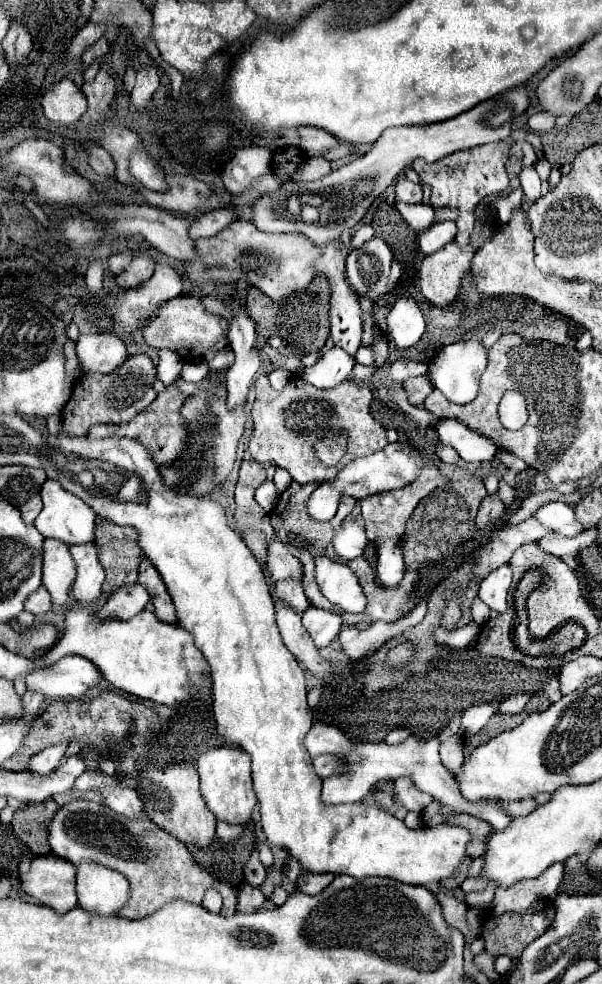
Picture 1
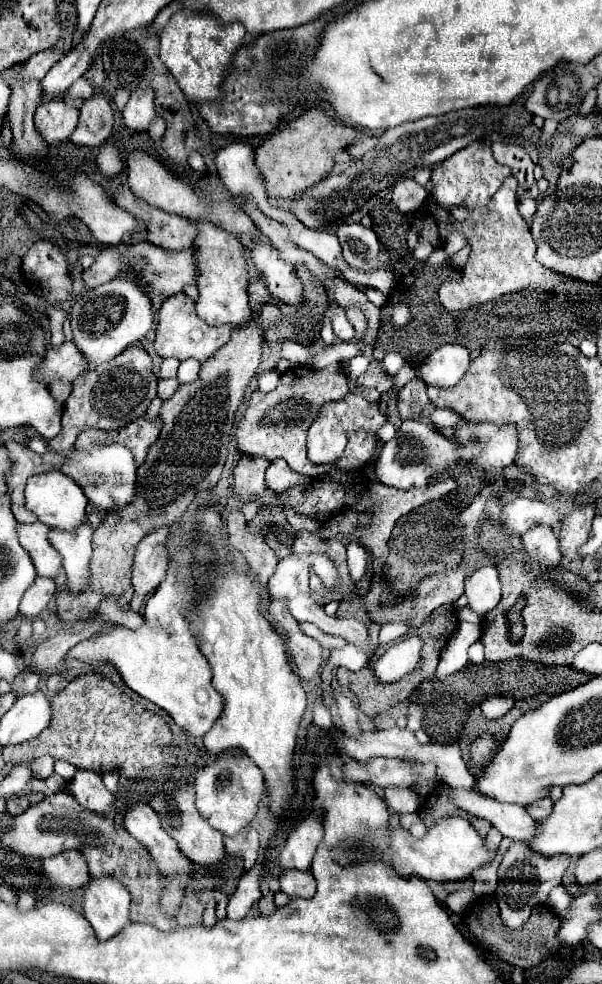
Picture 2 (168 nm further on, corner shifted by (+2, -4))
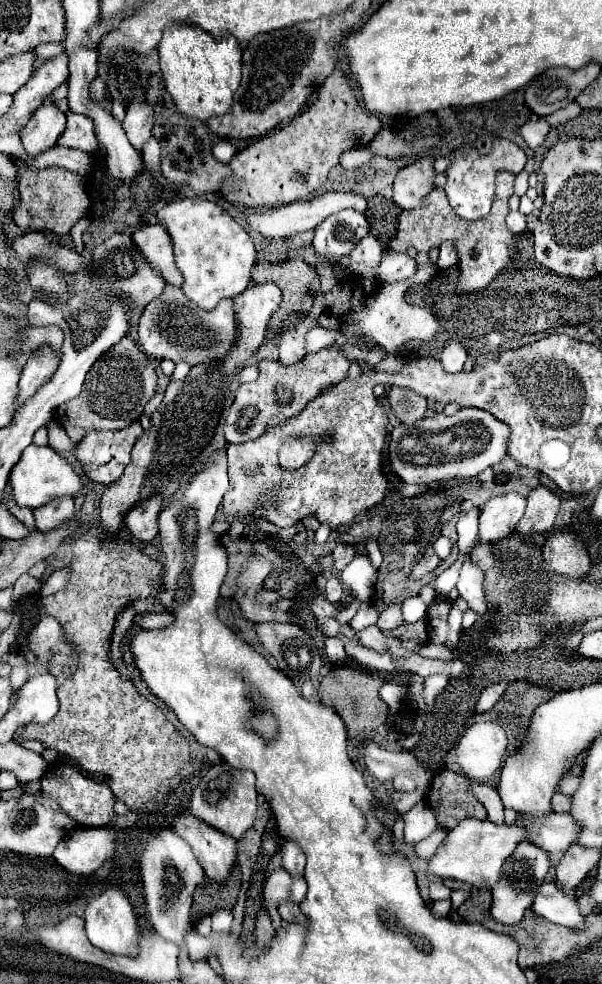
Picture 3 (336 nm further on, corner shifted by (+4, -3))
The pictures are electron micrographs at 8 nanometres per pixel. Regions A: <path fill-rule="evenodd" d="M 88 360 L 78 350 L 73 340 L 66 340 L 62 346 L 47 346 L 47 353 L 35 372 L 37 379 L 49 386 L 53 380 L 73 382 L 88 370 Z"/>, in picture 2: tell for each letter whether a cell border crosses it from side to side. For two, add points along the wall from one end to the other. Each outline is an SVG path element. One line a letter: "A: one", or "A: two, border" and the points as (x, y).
A: one

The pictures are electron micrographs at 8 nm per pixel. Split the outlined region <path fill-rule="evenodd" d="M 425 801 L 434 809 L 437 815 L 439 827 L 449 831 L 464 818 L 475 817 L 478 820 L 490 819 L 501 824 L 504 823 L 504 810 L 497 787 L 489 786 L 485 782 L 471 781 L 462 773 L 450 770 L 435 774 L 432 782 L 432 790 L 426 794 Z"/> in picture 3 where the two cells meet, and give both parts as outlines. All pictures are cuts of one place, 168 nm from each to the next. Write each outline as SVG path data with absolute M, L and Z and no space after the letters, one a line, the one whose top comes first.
M445 770L434 775L432 790L426 794L425 801L434 809L442 829L449 831L464 818L487 819L484 805L477 800L469 785L471 780L459 772Z
M471 781L469 789L477 796L477 800L484 805L487 812L487 819L501 824L504 823L504 810L497 787L489 786L485 782Z

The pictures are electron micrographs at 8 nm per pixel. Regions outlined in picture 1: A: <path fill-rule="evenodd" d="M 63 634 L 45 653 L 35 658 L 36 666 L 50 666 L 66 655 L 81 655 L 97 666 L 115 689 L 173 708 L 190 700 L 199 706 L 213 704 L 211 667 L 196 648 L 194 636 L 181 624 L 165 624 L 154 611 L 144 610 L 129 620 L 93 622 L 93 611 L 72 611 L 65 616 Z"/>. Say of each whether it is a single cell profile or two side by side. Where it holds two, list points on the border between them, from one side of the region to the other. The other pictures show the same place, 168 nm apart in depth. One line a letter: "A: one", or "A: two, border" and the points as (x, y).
A: one

